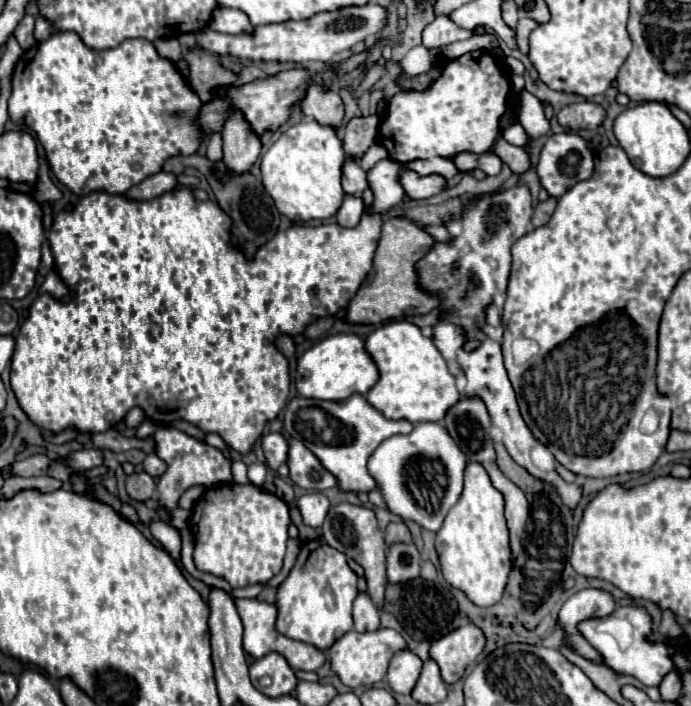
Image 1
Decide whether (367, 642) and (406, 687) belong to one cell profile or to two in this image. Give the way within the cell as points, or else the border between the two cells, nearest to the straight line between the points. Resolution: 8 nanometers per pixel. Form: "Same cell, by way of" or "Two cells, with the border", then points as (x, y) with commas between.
Two cells, with the border (385, 681), (387, 678), (388, 667), (390, 661), (392, 660), (392, 657), (397, 652), (408, 649)

